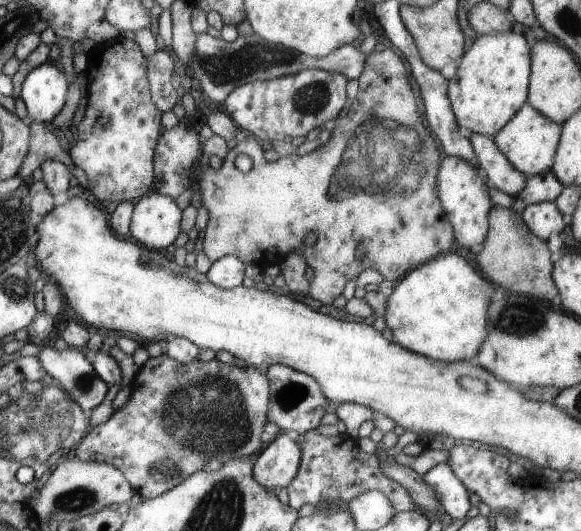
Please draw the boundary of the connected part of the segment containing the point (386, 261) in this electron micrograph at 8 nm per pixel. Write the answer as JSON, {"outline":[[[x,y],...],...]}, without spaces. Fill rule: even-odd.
{"outline":[[[385,49],[377,53],[375,50],[368,55],[365,60],[364,71],[358,78],[359,89],[354,99],[350,101],[349,108],[339,118],[339,124],[331,132],[328,142],[319,145],[313,151],[305,154],[304,156],[293,155],[287,157],[280,157],[279,160],[268,162],[263,156],[264,150],[261,144],[255,140],[255,136],[249,136],[242,142],[238,141],[234,148],[229,150],[228,155],[223,158],[223,165],[219,170],[214,170],[206,165],[203,165],[201,171],[201,180],[197,180],[197,184],[201,186],[201,200],[202,205],[207,208],[209,213],[208,227],[199,240],[199,248],[204,251],[205,256],[215,262],[225,255],[235,255],[240,258],[246,265],[257,263],[259,266],[266,268],[275,265],[285,256],[291,255],[292,252],[303,250],[304,255],[307,257],[307,263],[314,270],[314,278],[310,281],[308,295],[315,300],[319,300],[323,304],[333,304],[333,298],[337,298],[343,292],[343,286],[347,284],[349,278],[359,276],[363,270],[371,268],[377,270],[383,275],[384,280],[389,280],[396,284],[399,279],[403,279],[409,272],[415,270],[420,264],[425,264],[428,260],[435,258],[437,255],[444,255],[447,250],[451,248],[453,240],[455,240],[456,232],[449,216],[445,216],[445,210],[440,202],[440,192],[438,191],[438,176],[437,168],[439,168],[439,142],[435,140],[435,136],[431,132],[427,132],[421,114],[417,112],[417,100],[413,98],[413,88],[407,76],[407,68],[405,62],[401,60],[401,56],[395,50]],[[239,154],[247,154],[253,160],[253,166],[250,171],[242,172],[235,166],[235,158]],[[307,234],[315,235],[315,256],[309,248],[301,248],[303,240]],[[363,244],[365,246],[365,258],[357,260],[355,256],[355,248]]]}

